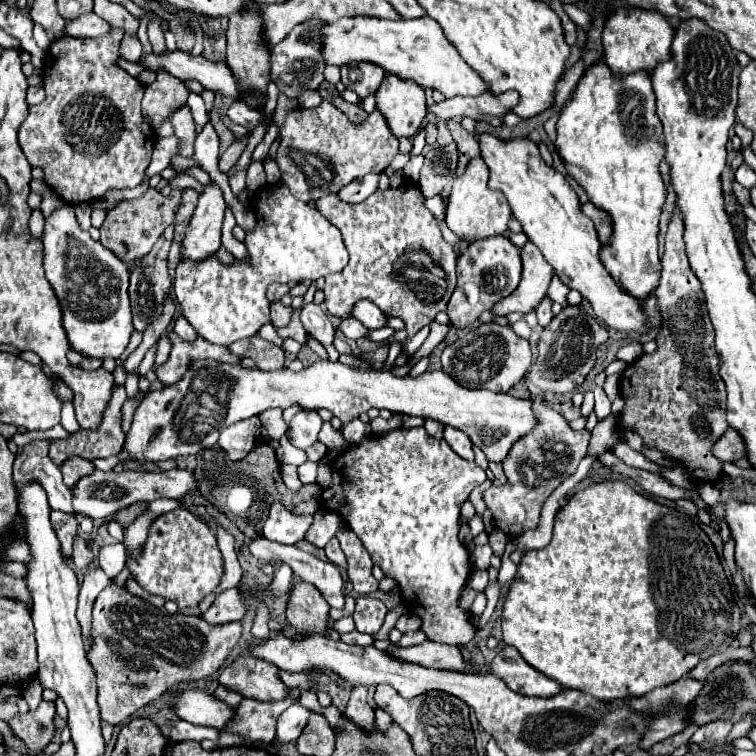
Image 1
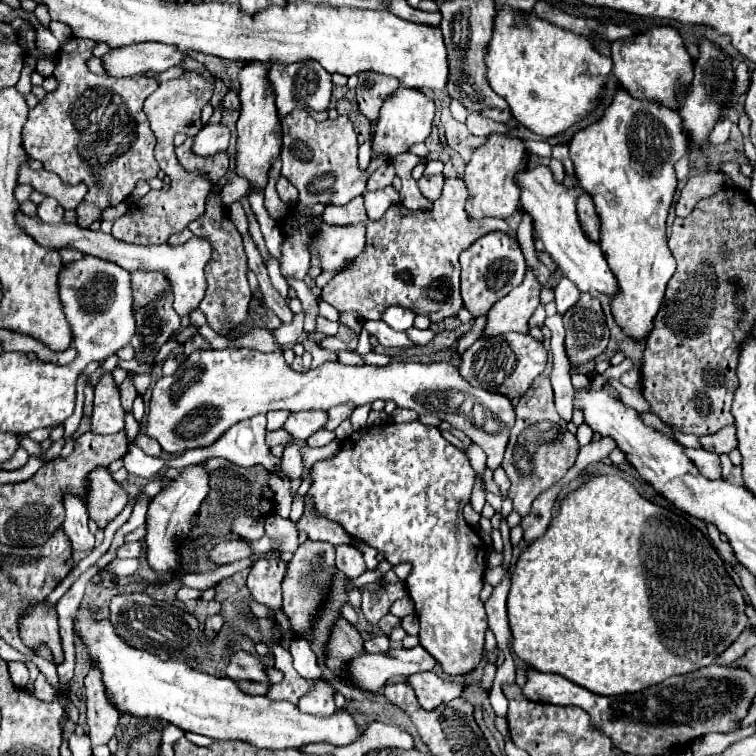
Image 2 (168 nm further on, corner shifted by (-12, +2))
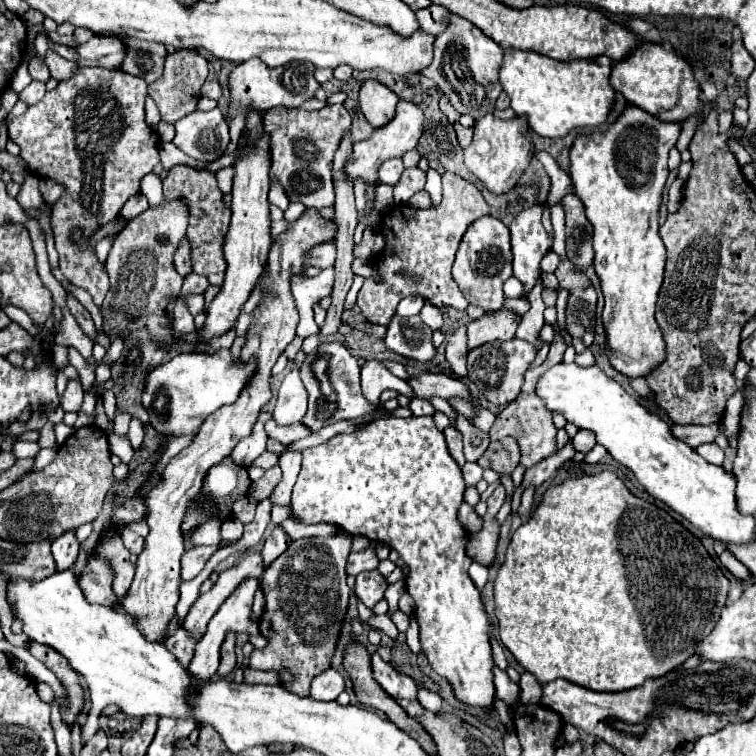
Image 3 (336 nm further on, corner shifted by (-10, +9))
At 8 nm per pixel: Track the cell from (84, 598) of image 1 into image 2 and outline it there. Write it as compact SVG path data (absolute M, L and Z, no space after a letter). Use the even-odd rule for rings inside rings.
M92 668L84 680L86 686L86 704L88 704L88 736L92 740L92 746L108 744L108 740L114 736L118 728L120 714L108 704L104 694L102 676L96 668Z

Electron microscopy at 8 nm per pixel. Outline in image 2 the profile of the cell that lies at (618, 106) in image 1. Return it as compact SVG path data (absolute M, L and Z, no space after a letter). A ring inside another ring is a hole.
M626 90L616 92L600 122L576 132L568 144L576 178L592 196L600 216L598 244L620 288L610 300L614 322L636 342L650 336L666 284L676 268L666 244L666 216L676 190L674 164L688 154L688 146L678 112L632 98Z

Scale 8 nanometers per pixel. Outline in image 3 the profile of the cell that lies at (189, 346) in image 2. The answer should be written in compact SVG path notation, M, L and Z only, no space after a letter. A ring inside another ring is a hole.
M176 165L168 171L168 177L164 179L164 197L166 199L186 197L190 205L190 225L186 235L192 245L192 271L204 275L210 281L210 285L220 287L224 283L226 273L226 259L222 253L222 245L228 233L232 211L222 201L222 191L218 189L216 183L216 173L200 171L190 165Z

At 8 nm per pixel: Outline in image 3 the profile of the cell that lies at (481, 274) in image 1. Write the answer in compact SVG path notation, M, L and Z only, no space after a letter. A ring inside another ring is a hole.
M494 217L478 219L476 225L464 233L452 265L452 275L470 305L478 305L482 309L502 309L506 299L502 285L512 277L512 249L508 227Z

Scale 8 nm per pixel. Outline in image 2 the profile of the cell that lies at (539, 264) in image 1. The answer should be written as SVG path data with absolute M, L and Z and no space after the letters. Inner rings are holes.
M528 270L524 282L490 308L482 336L492 338L504 332L528 334L528 320L534 314L536 306L540 304L538 300L540 288L542 286L536 282L534 274Z

